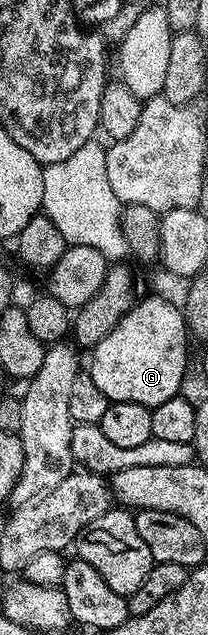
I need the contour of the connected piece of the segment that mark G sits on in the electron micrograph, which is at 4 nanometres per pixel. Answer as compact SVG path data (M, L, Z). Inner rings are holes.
M153 296L135 301L130 311L122 317L100 340L100 344L92 347L94 354L90 358L88 373L92 380L96 380L96 388L104 392L104 396L111 402L131 402L132 404L144 404L151 408L164 404L164 400L172 400L179 397L182 386L182 377L186 374L186 338L188 339L188 323L185 313L179 307L168 304L168 300L160 300Z

